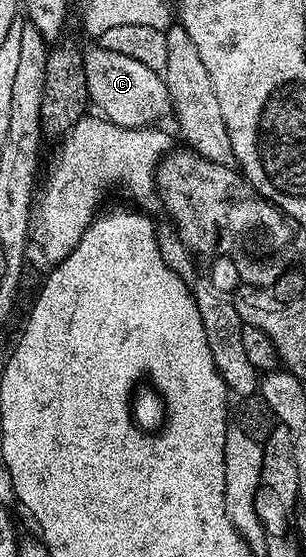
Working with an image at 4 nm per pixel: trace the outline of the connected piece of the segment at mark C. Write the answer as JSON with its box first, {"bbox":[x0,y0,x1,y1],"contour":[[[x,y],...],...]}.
{"bbox":[82,44,172,130],"contour":[[[94,44],[85,47],[82,63],[93,109],[95,106],[98,109],[95,111],[112,124],[120,124],[129,130],[140,130],[153,127],[161,123],[158,122],[161,118],[172,114],[165,77],[159,71],[140,64],[140,60],[132,60],[132,56],[124,56],[101,44]]]}

